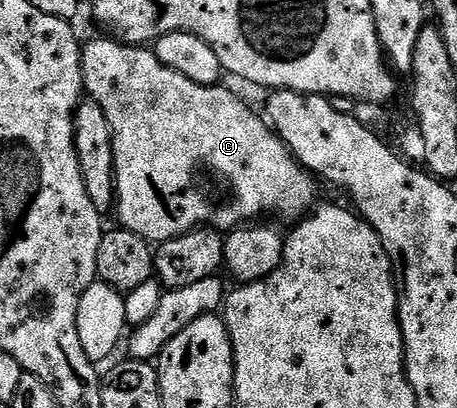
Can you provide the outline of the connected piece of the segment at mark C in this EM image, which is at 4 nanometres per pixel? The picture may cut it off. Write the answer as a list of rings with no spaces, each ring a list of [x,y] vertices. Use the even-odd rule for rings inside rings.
[[[118,39],[95,40],[83,48],[83,86],[86,95],[105,110],[105,118],[109,118],[109,126],[113,134],[113,162],[115,163],[115,206],[119,212],[118,223],[128,232],[145,238],[152,245],[158,246],[166,240],[172,240],[186,232],[196,231],[200,226],[211,230],[234,230],[240,226],[250,225],[258,216],[280,216],[283,220],[298,221],[312,211],[315,200],[315,184],[317,180],[308,172],[288,150],[281,139],[262,115],[259,116],[239,96],[234,96],[224,86],[201,86],[197,82],[189,82],[185,74],[177,74],[177,70],[169,70],[155,57],[154,51],[143,46],[124,46]]]

